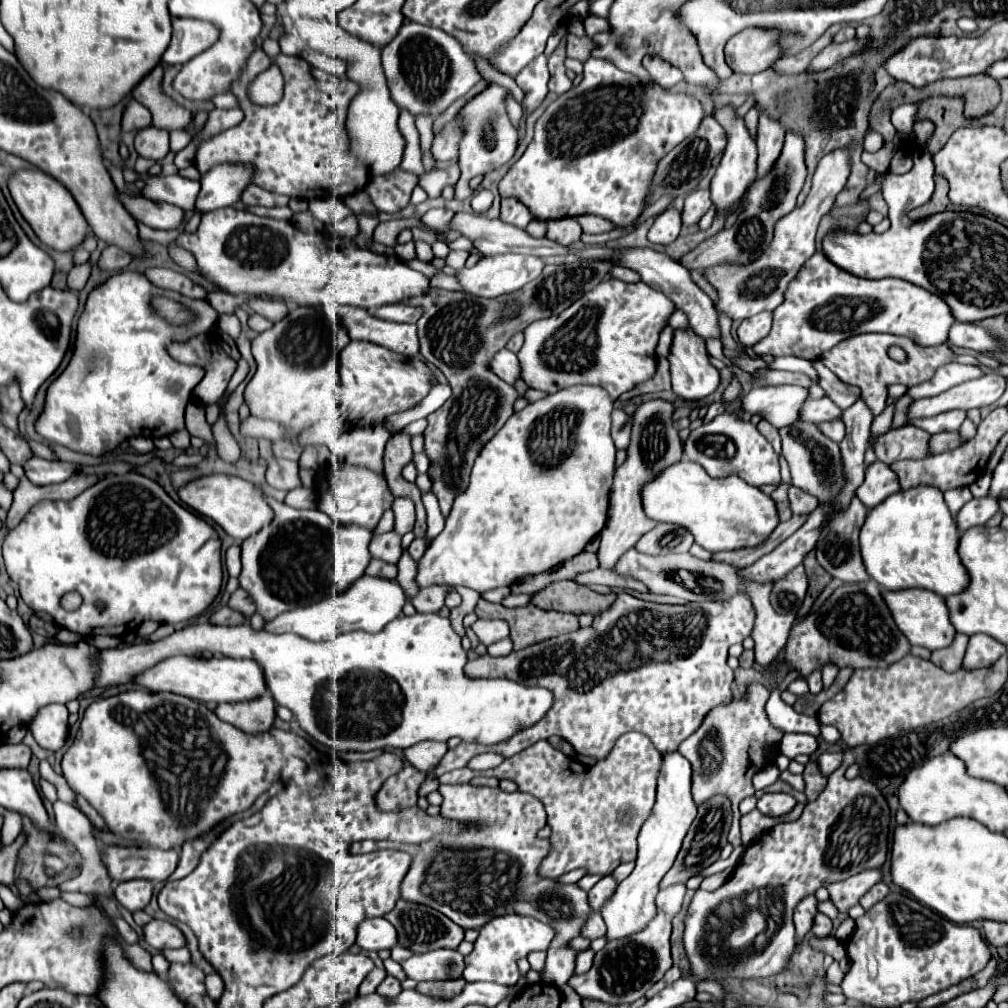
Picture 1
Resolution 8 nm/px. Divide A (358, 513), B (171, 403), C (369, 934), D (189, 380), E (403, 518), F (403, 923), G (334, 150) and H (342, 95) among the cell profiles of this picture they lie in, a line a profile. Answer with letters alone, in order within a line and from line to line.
A
B D
C
E
F
G H

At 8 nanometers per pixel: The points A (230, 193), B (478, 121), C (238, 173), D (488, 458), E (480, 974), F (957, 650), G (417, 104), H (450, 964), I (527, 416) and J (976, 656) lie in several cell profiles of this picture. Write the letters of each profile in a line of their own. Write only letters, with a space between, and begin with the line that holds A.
A C
B
D I
E
F
G
H
J

